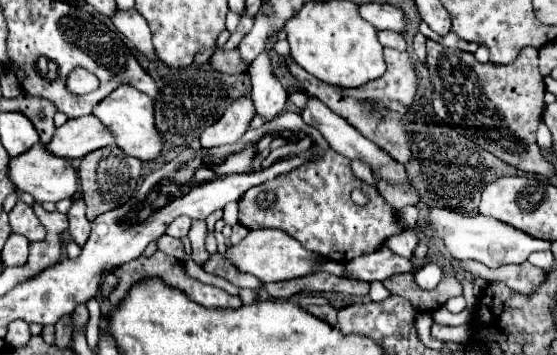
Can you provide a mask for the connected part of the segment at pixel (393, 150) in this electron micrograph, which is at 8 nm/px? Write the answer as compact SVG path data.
M384 49L384 59L386 59L386 65L388 65L384 77L380 77L376 81L370 81L370 83L366 83L364 87L358 87L358 89L340 89L340 87L322 83L314 75L308 75L292 59L288 59L286 65L310 95L318 97L336 115L340 115L348 123L352 123L366 139L370 139L372 143L382 147L398 163L408 163L410 161L410 143L408 143L408 135L402 129L402 117L406 115L408 107L412 105L414 93L418 89L418 85L416 85L416 69L414 69L408 53L404 53L404 51Z

